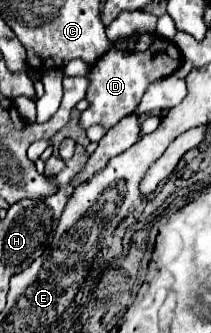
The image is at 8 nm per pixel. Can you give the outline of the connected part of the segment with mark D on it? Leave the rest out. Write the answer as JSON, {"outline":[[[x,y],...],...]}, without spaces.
{"outline":[[[153,36],[153,42],[143,52],[127,52],[111,48],[107,54],[103,54],[89,72],[89,88],[87,88],[87,102],[89,108],[81,112],[79,126],[83,130],[91,126],[101,126],[105,130],[113,128],[121,118],[133,114],[147,90],[147,86],[163,76],[173,74],[183,62],[181,50],[171,44],[171,40],[163,36]]]}

